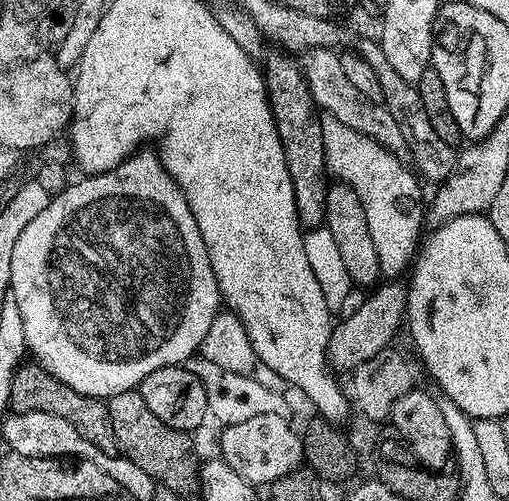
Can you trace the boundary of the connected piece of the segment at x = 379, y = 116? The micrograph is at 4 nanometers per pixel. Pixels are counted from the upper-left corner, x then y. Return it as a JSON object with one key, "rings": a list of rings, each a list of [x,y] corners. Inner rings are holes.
{"rings":[[[307,49],[300,54],[299,64],[318,110],[339,119],[341,123],[347,123],[347,127],[355,127],[355,131],[375,139],[375,143],[379,143],[395,154],[401,155],[406,152],[407,143],[403,139],[403,131],[399,131],[399,123],[395,123],[395,119],[391,119],[384,104],[377,104],[371,99],[367,99],[367,96],[363,95],[347,79],[346,72],[343,71],[341,57],[334,50]]]}

